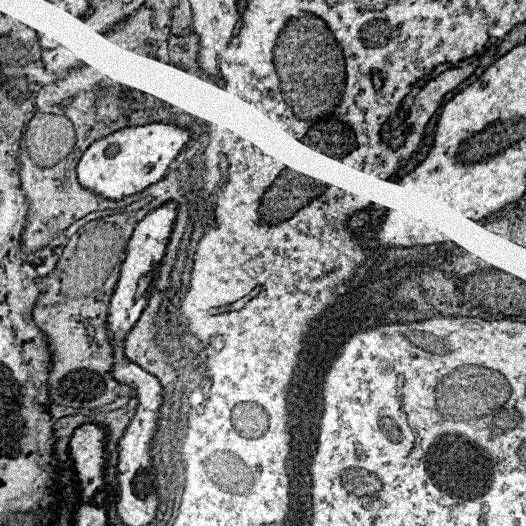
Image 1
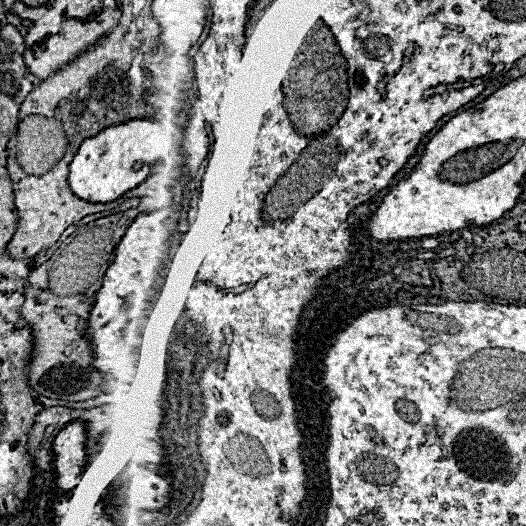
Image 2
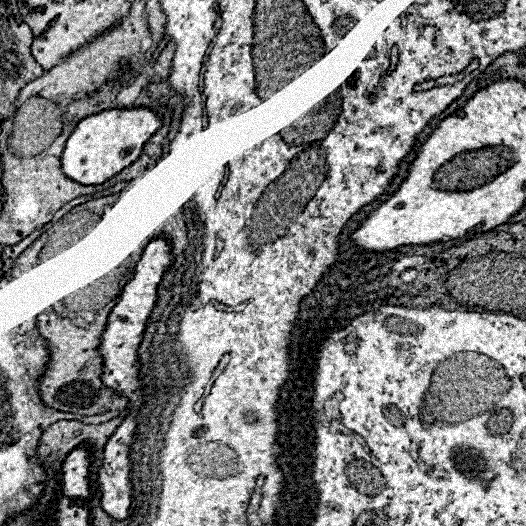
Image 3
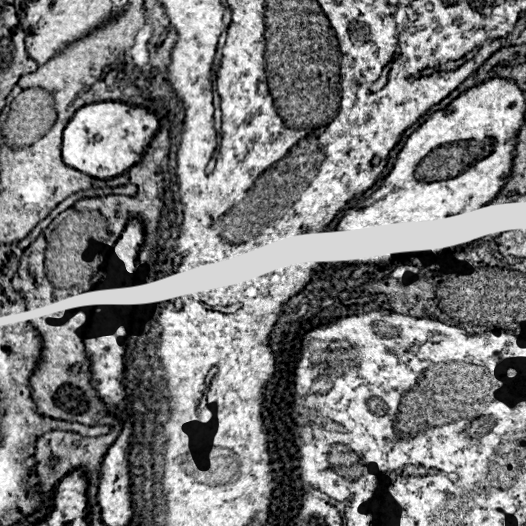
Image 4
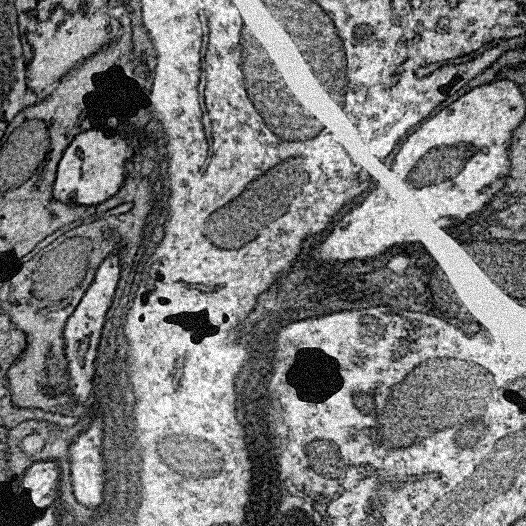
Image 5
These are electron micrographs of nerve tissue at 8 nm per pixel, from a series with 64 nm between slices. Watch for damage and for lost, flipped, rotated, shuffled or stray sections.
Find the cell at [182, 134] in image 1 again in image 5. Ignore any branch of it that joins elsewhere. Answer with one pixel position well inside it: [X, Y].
[92, 170]

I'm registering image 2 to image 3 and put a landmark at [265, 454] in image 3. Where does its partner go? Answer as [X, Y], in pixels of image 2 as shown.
[282, 444]

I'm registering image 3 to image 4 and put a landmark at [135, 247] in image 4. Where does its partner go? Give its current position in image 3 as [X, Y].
[150, 272]

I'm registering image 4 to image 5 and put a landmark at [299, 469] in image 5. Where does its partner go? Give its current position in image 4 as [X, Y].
[314, 468]

